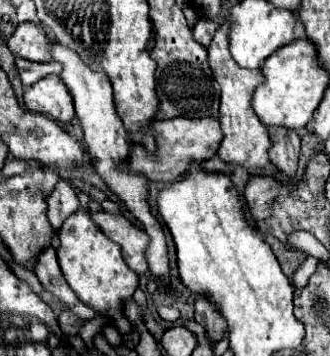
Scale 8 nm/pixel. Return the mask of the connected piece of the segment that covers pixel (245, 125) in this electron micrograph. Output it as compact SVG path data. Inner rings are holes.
M227 19L213 35L213 41L209 45L209 65L215 75L215 79L221 85L221 131L223 131L223 141L219 145L217 155L225 163L237 163L243 167L263 167L269 163L269 133L267 127L259 121L251 107L251 97L253 91L259 83L263 83L263 73L261 69L243 69L235 63L235 59L229 53L229 27L231 21Z

